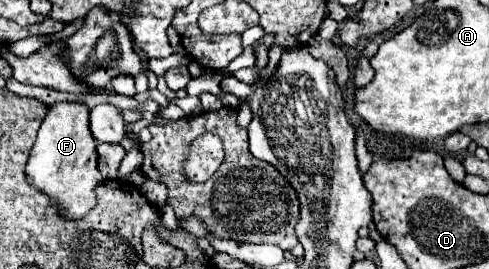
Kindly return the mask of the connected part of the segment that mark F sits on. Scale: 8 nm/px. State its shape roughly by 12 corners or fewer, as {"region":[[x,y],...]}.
{"region":[[53,104],[27,182],[59,216],[95,208],[97,142],[83,104]]}

